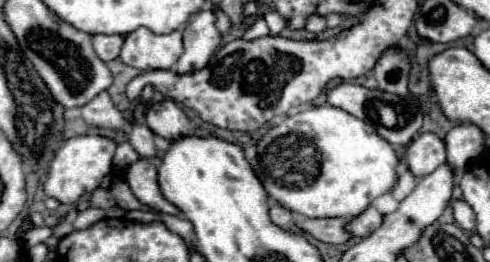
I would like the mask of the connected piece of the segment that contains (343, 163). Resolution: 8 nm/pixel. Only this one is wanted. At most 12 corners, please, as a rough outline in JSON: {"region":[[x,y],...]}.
{"region":[[322,105],[272,127],[254,169],[306,217],[354,219],[400,157]]}

